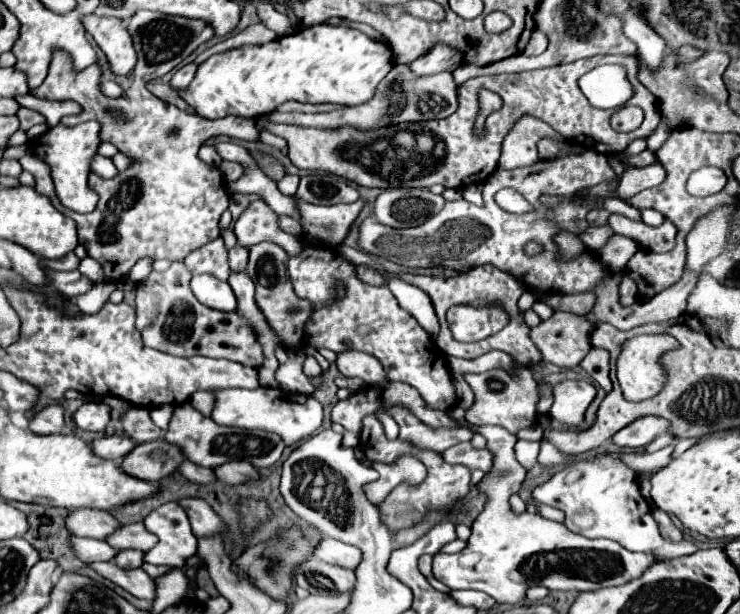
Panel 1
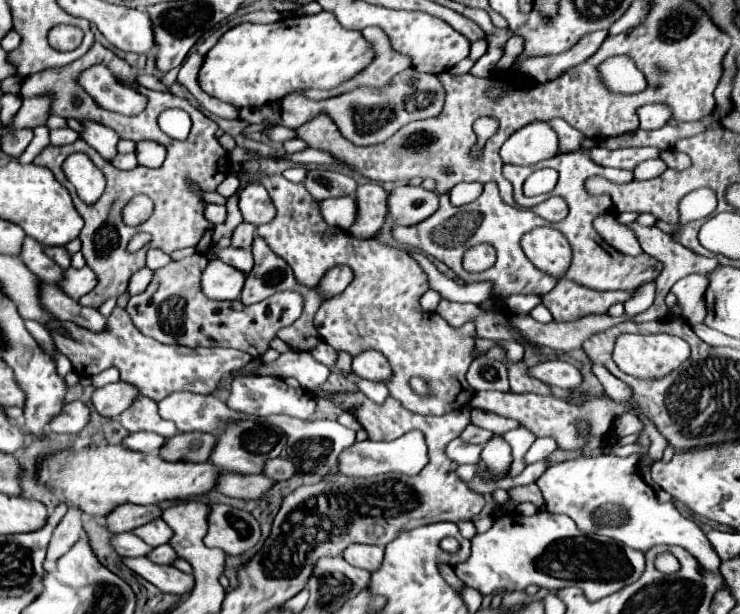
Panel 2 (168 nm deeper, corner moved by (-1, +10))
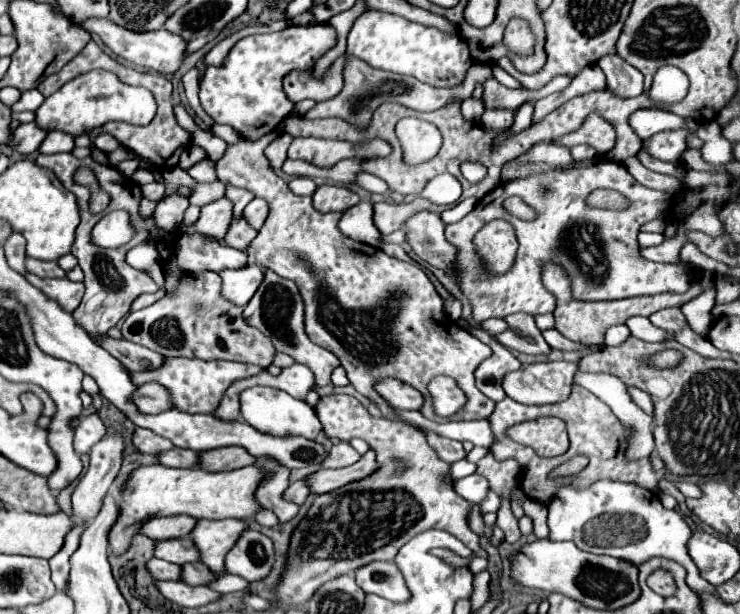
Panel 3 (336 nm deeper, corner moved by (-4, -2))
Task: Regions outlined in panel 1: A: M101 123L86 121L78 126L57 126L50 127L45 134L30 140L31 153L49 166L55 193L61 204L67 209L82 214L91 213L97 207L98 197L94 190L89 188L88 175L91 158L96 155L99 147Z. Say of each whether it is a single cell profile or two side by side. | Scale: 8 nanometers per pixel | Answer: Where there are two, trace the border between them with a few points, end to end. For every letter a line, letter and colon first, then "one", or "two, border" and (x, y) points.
A: one

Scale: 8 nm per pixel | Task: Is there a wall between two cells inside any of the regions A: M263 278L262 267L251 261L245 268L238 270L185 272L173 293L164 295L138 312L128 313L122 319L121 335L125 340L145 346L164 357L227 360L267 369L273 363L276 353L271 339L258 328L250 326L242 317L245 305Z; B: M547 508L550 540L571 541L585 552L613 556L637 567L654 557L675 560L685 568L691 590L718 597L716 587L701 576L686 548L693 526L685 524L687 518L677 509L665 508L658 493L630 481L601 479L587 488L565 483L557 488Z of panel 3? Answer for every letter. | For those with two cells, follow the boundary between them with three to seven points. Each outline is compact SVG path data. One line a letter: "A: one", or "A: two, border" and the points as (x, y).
A: two, border (219, 273), (218, 275), (221, 280), (220, 294), (232, 303), (243, 307)
B: one

